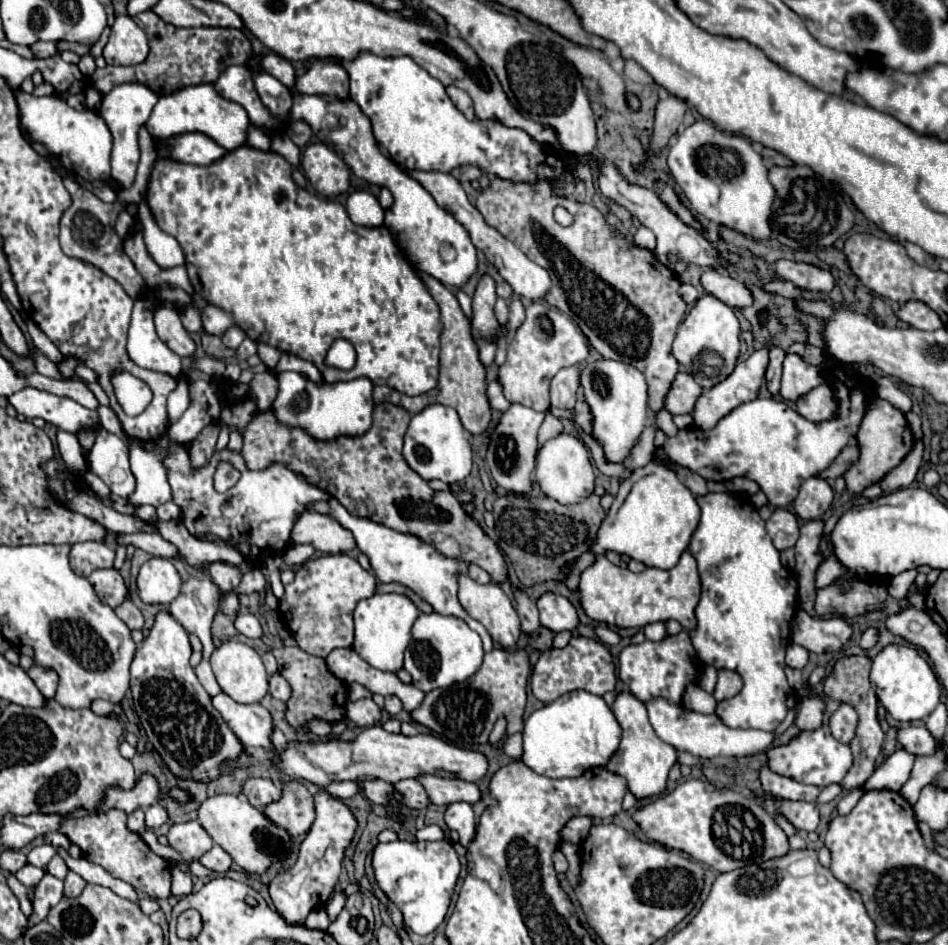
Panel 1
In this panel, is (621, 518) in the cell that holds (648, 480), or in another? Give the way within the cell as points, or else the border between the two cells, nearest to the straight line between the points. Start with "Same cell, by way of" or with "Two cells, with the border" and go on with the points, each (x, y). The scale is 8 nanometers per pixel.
Same cell, by way of (644, 504)

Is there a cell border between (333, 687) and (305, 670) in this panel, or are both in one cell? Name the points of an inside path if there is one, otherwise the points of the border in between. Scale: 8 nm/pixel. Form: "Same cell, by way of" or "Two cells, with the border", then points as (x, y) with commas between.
Same cell, by way of (332, 686)

